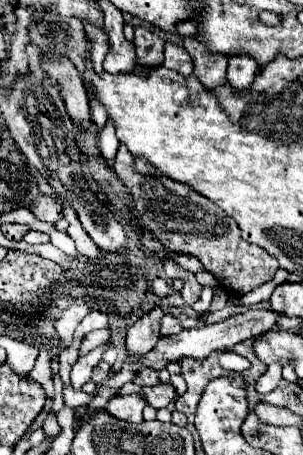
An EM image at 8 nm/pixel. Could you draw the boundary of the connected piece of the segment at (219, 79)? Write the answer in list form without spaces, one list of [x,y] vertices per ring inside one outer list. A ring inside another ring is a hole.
[[[181,22],[177,26],[179,34],[185,38],[183,48],[193,58],[193,76],[199,78],[199,82],[205,86],[205,90],[217,90],[225,84],[225,70],[227,70],[227,58],[221,54],[211,54],[203,44],[199,44],[193,34],[197,32],[195,22]]]

